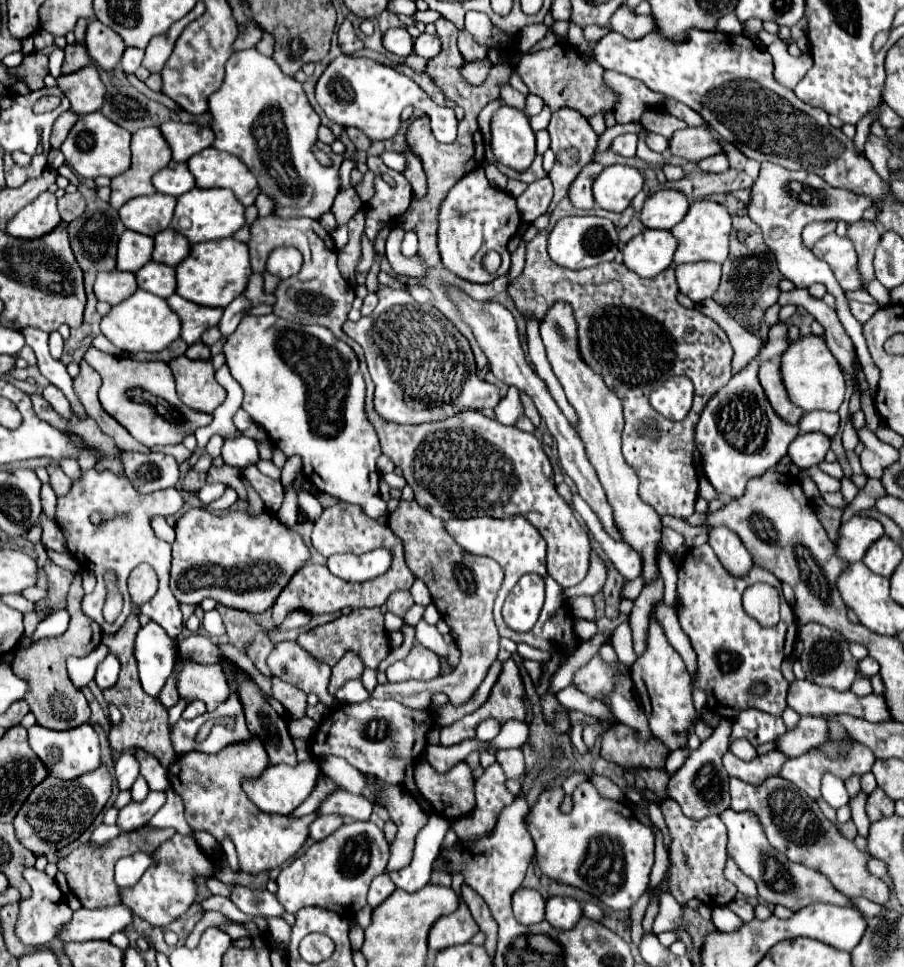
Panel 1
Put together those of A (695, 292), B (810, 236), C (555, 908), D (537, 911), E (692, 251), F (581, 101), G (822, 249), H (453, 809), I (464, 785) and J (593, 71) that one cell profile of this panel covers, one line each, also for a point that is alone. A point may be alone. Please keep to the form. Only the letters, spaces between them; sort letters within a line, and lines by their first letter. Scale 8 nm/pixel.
A
B
C
D
E
F J
G
H I

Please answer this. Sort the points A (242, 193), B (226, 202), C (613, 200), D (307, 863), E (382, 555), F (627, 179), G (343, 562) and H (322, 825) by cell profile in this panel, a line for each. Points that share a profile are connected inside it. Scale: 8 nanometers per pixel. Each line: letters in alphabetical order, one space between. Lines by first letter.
A
B
C F
D
E G
H

